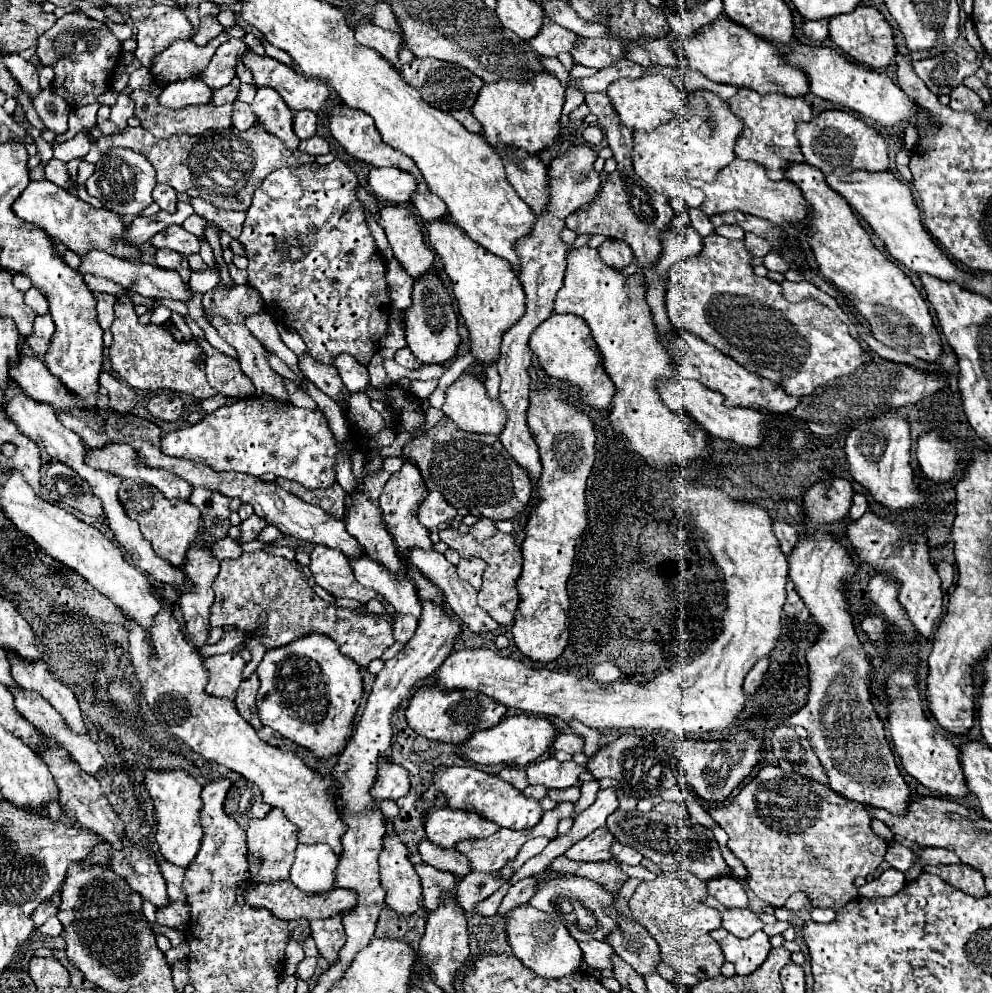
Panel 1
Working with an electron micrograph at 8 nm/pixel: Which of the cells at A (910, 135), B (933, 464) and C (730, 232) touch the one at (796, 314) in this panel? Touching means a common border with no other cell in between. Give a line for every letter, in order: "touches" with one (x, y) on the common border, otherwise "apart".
A: apart
B: apart
C: touches (728, 237)

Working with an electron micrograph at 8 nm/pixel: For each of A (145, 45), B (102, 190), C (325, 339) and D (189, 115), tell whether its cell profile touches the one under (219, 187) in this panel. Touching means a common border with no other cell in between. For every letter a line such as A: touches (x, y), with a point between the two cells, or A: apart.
A: apart
B: touches (139, 153)
C: touches (270, 173)
D: touches (180, 134)

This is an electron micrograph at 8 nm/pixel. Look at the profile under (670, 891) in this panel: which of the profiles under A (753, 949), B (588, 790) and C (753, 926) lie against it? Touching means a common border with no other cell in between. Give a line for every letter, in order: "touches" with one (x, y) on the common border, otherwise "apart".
A: touches (717, 942)
B: apart
C: touches (715, 909)

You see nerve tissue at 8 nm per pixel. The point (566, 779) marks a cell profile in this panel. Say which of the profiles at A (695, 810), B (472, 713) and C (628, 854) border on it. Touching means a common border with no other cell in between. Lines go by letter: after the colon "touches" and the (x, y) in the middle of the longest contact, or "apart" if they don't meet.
A: apart
B: apart
C: apart

